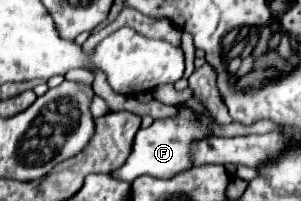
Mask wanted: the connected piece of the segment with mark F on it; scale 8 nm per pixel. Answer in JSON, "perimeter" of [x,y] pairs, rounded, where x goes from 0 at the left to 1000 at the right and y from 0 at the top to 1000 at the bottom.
{"perimeter":[[[585,522],[591,572],[578,582],[551,582],[551,592],[518,592],[492,642],[465,642],[452,662],[445,692],[445,731],[439,761],[425,781],[425,801],[379,851],[379,881],[439,910],[452,881],[465,871],[505,871],[505,881],[532,881],[532,891],[565,891],[618,841],[638,831],[638,741],[658,701],[678,701],[691,682],[704,682],[704,622],[718,612],[704,582],[691,582],[684,562],[651,562],[631,532],[611,522]]]}

